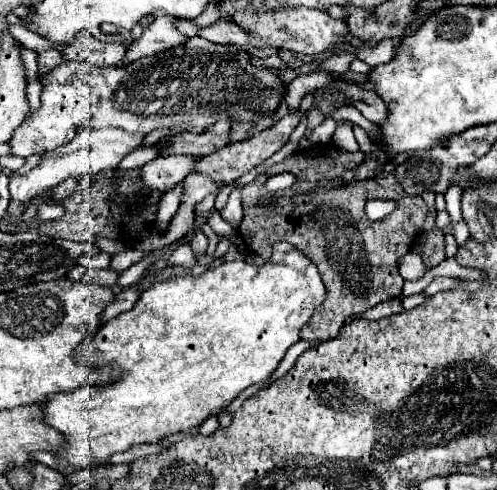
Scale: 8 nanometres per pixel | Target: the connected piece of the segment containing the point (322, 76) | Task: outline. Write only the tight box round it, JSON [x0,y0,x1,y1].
[285,73,335,109]

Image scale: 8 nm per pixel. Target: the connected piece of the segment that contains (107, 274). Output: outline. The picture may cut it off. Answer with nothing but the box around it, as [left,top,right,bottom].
[85,269,119,287]

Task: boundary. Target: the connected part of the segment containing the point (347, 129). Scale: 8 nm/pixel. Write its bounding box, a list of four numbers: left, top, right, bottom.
[333,121,359,151]

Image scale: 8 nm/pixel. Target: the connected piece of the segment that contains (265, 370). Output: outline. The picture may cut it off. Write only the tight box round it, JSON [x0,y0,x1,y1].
[45,241,327,469]

